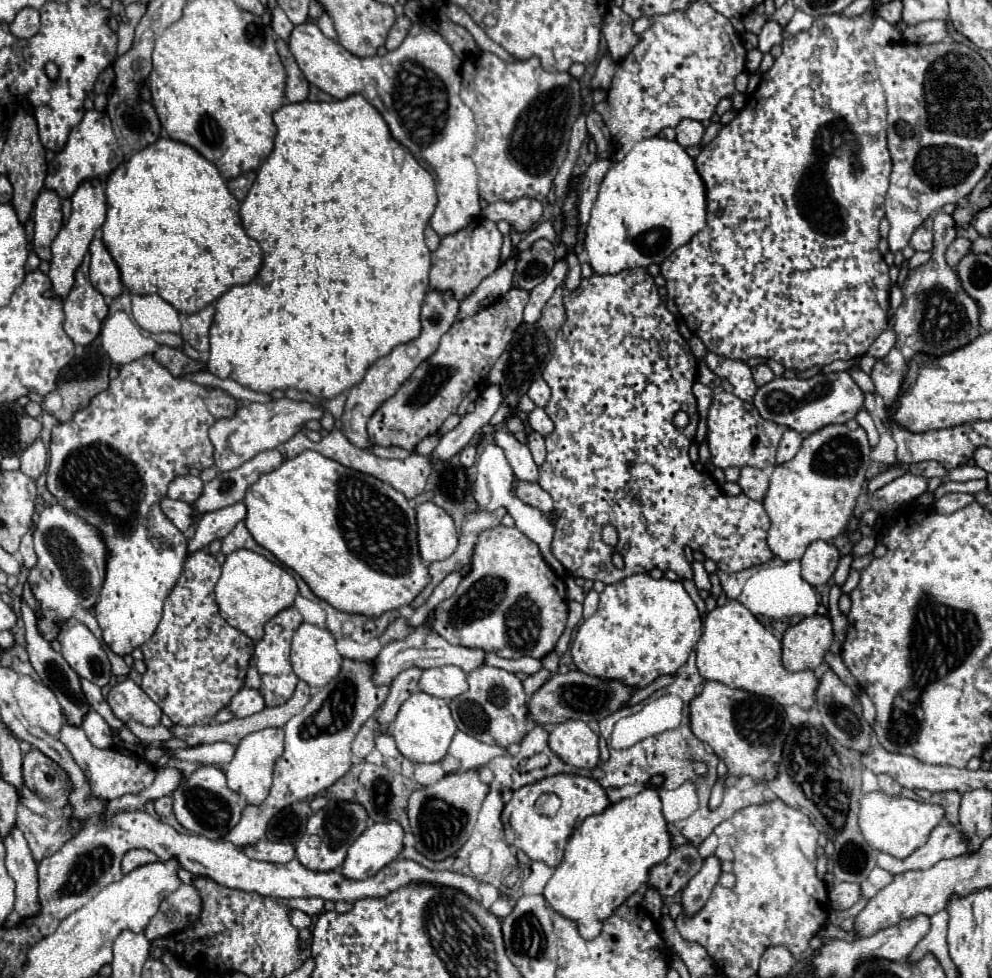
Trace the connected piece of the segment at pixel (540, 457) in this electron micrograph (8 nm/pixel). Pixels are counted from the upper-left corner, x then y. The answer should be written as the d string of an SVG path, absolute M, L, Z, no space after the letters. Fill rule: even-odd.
M531 431L527 439L529 439L529 441L527 441L527 447L531 449L535 463L537 463L537 465L543 465L545 453L547 453L547 451L545 451L545 439L543 439L539 433L535 433L535 431Z

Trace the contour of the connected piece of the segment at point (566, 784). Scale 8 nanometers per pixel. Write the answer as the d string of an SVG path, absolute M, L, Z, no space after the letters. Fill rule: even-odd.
M555 775L555 777L545 777L543 781L537 781L533 785L525 785L517 791L513 791L511 801L505 804L501 820L504 825L505 841L517 849L521 849L531 861L543 861L549 867L557 867L563 859L565 845L569 841L569 835L577 825L581 825L589 815L605 811L609 805L609 799L605 795L605 789L589 777L579 777L579 775ZM541 793L555 793L561 799L561 809L557 811L555 817L539 815L535 811L535 801Z

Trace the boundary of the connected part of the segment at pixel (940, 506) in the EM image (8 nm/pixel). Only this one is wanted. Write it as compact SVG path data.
M947 493L947 495L943 495L935 503L935 511L937 513L943 513L943 515L949 515L949 513L955 513L955 511L967 507L973 501L975 501L975 497L973 495L967 495L967 493Z

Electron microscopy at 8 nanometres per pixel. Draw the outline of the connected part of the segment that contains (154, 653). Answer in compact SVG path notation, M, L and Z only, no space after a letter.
M199 549L197 553L191 553L185 561L185 571L175 583L173 591L167 595L163 605L163 617L153 633L153 637L141 645L143 661L147 665L147 671L143 673L141 689L161 707L165 715L177 725L209 725L211 719L229 705L231 697L243 687L247 665L253 653L253 639L249 639L239 629L231 627L217 609L213 587L221 575L221 565L217 559L205 549Z

